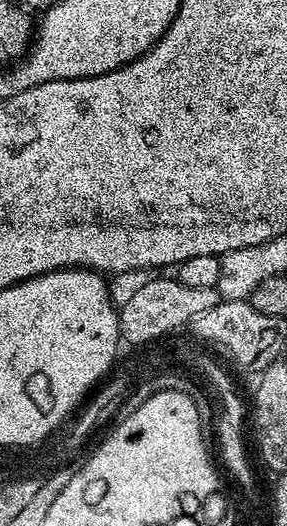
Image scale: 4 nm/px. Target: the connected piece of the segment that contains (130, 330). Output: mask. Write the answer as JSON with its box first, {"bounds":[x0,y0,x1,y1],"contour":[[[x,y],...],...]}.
{"bounds":[118,276,219,341],"contour":[[[155,276],[144,283],[136,295],[132,295],[131,301],[118,309],[120,337],[134,337],[134,341],[142,341],[142,337],[154,337],[154,333],[159,333],[162,337],[162,330],[181,330],[183,325],[189,326],[197,317],[204,315],[204,311],[216,307],[219,300],[218,290],[212,287],[184,287],[184,283],[174,280],[173,276]]]}

